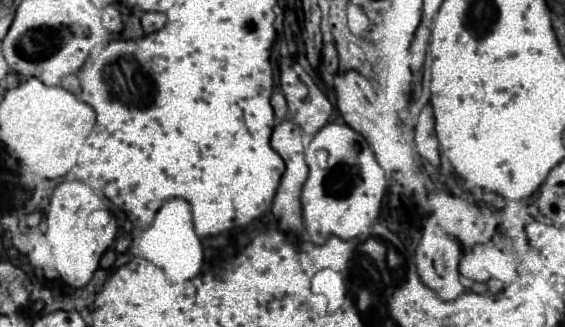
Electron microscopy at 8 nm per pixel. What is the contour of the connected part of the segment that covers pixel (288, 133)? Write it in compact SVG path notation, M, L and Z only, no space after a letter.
M283 121L275 127L271 145L281 157L299 157L303 153L301 139L303 139L303 133L299 131L299 127L295 127L295 123L291 121Z

